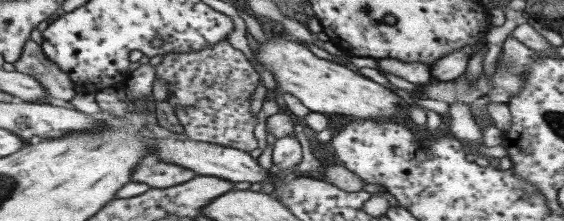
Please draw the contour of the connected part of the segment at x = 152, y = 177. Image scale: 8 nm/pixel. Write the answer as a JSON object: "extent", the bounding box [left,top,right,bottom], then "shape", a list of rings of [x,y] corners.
{"extent":[130,160,195,189],"shape":[[[145,160],[135,166],[130,181],[144,183],[152,188],[165,189],[195,178],[195,171],[159,161]]]}

